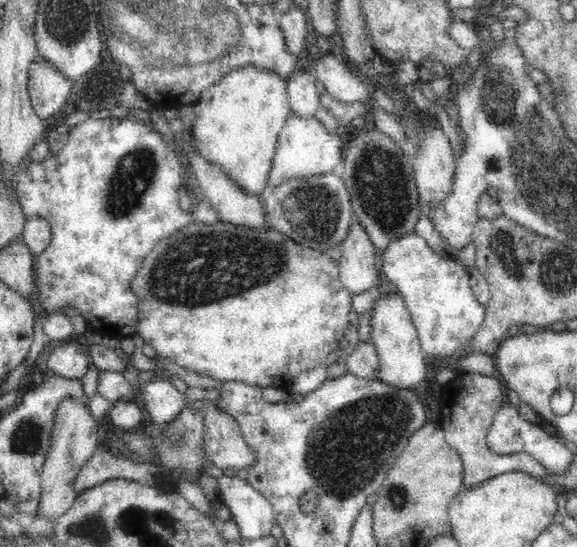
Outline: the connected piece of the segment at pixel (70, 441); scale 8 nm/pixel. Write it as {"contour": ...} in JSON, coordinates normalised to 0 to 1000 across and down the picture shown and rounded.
{"contour":[[[116,726],[104,735],[95,761],[95,777],[90,782],[90,801],[80,826],[78,852],[71,867],[71,899],[64,941],[95,951],[114,940],[133,916],[137,903],[128,894],[127,881],[140,863],[151,841],[172,819],[172,775],[158,759],[154,744],[127,726]]]}

